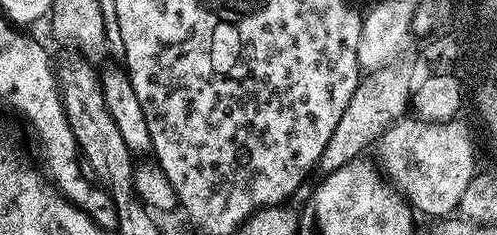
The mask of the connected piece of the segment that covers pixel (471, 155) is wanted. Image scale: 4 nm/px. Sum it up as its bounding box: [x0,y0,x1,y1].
[382,119,475,219]

